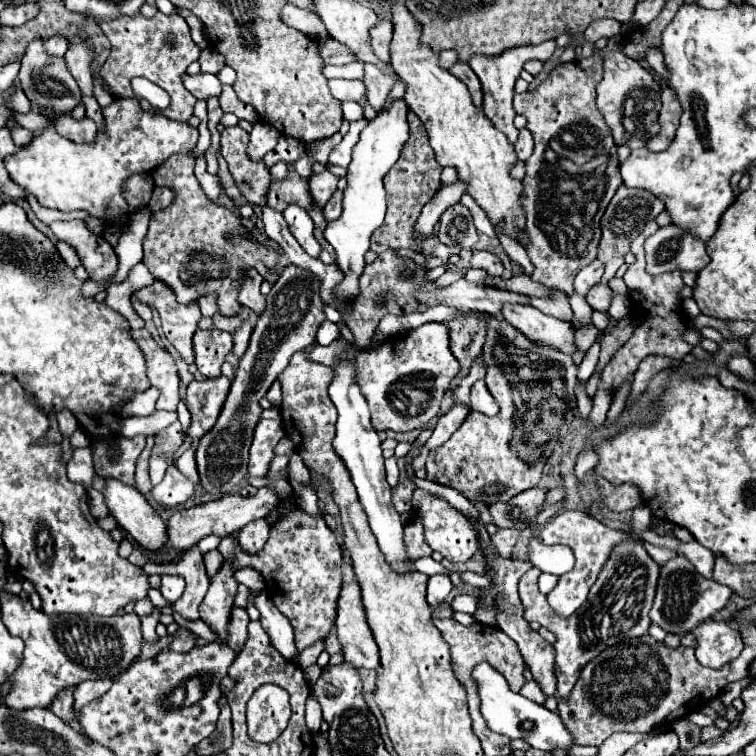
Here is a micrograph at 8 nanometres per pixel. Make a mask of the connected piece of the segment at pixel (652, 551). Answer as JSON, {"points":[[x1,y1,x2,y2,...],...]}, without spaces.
{"points":[[648,542,644,544,644,548,646,548,646,552,650,554,650,558,652,558,656,564,660,564,660,566,676,556,674,550,670,550,670,548,660,548,660,546,652,546,652,544,648,544]]}

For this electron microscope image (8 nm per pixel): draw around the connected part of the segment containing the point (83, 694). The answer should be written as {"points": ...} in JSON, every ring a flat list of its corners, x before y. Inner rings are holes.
{"points":[[86,680,86,682,82,682,82,684,74,690,74,706,72,706,72,708,74,708,74,716,78,718,78,716,80,716,80,710,82,710,88,702,100,698,110,686,112,686,112,680]]}

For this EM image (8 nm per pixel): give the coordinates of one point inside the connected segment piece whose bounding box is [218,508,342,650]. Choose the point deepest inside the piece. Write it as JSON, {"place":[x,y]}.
{"place":[302,563]}

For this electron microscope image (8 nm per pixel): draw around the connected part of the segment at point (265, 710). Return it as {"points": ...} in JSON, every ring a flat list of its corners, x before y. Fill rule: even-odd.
{"points":[[274,684,260,686,247,703,248,734,256,742,276,740,290,720,288,692]]}

